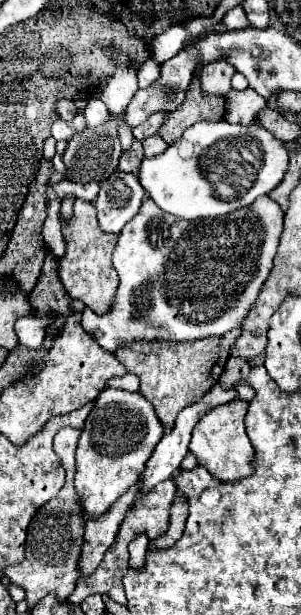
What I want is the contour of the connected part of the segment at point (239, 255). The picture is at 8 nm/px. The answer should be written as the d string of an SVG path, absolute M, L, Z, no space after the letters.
M268 195L256 199L252 207L214 217L214 219L196 219L186 221L174 215L168 215L144 199L138 215L124 227L118 235L118 245L114 251L114 269L120 277L120 287L116 301L108 315L98 317L92 309L84 307L82 311L82 329L94 337L94 341L106 349L116 351L124 341L132 339L172 339L188 341L202 337L216 337L230 331L234 325L244 321L244 315L250 311L264 277L272 269L272 259L276 255L278 239L282 233L284 213L276 201L270 201Z

